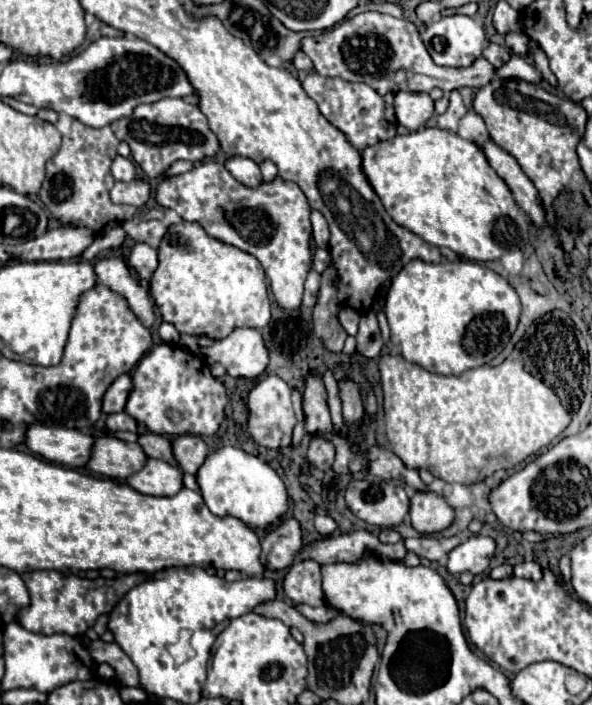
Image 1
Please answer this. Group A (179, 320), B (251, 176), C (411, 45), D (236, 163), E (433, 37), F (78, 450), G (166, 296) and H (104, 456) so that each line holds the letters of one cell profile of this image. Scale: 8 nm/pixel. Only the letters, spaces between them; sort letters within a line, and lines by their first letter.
A G
B D
C
E
F
H

